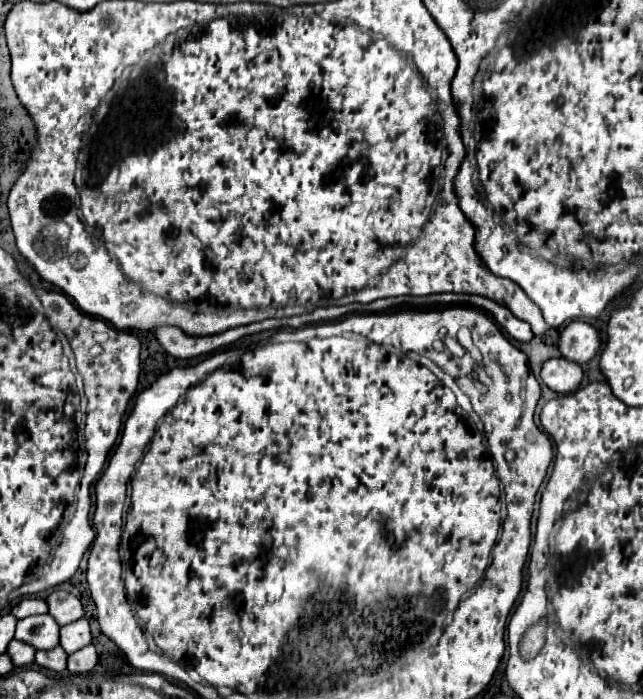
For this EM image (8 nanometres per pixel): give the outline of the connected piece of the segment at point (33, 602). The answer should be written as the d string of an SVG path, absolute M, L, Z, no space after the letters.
M24 598L24 600L20 600L20 602L10 610L10 614L16 616L18 620L28 618L28 616L34 616L34 614L44 614L44 612L48 612L48 606L44 604L42 598Z

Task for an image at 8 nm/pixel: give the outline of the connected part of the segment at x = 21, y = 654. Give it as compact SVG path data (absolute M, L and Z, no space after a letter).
M12 640L8 644L8 656L12 658L14 666L18 666L18 668L32 664L34 662L34 652L36 650L32 646L28 646L24 642L18 642L18 640Z

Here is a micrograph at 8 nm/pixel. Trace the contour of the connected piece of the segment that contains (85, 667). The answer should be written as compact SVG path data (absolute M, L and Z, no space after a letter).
M90 644L68 656L68 670L72 674L84 674L90 672L96 666L96 662L98 662L98 654L96 648Z

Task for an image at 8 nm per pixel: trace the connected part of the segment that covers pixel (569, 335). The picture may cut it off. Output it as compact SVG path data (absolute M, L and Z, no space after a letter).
M574 320L566 324L560 332L558 350L566 360L584 364L598 352L598 348L600 348L600 336L588 322Z

